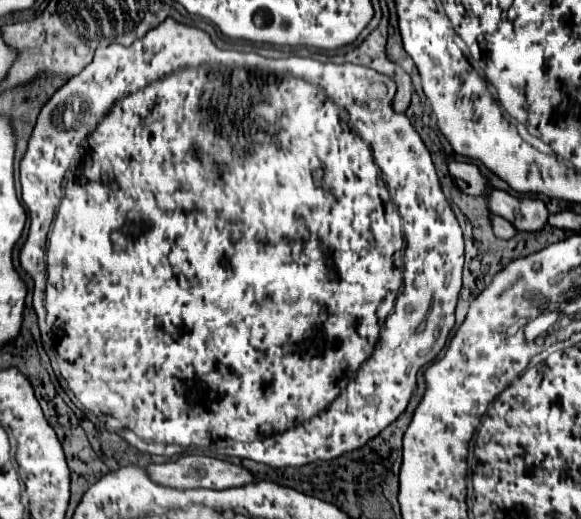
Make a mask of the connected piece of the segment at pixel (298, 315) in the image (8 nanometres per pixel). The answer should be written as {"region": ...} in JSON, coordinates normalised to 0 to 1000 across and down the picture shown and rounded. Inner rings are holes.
{"region":[[[284,35],[267,58],[256,58],[243,77],[232,77],[222,92],[208,89],[208,85],[188,85],[181,92],[167,92],[164,96],[164,112],[157,123],[150,123],[139,143],[133,146],[122,146],[81,197],[77,204],[71,208],[67,224],[64,224],[64,239],[53,254],[53,266],[50,266],[50,277],[46,277],[46,293],[36,308],[36,358],[40,358],[40,389],[50,405],[50,420],[53,420],[53,435],[50,435],[50,451],[46,451],[46,462],[43,470],[36,474],[36,486],[33,486],[33,509],[36,516],[53,528],[57,543],[60,543],[60,555],[57,555],[57,597],[67,613],[67,632],[71,636],[81,636],[77,632],[77,609],[81,607],[81,624],[88,628],[88,644],[95,651],[95,678],[98,678],[98,697],[102,697],[102,717],[105,724],[115,732],[122,755],[133,763],[133,771],[153,790],[160,794],[188,832],[198,832],[225,855],[231,863],[239,867],[243,873],[255,875],[277,875],[274,871],[308,871],[315,875],[315,863],[325,863],[329,859],[344,863],[360,863],[367,871],[380,871],[384,863],[391,859],[404,859],[404,852],[429,852],[429,855],[408,855],[408,863],[401,863],[401,879],[408,882],[429,882],[429,886],[439,886],[439,890],[453,890],[453,894],[463,894],[470,902],[491,902],[491,898],[525,898],[525,894],[535,894],[542,886],[573,886],[594,871],[608,871],[614,863],[621,863],[628,852],[635,852],[639,844],[645,844],[663,821],[670,821],[704,778],[714,748],[718,748],[718,713],[738,697],[745,697],[752,690],[752,682],[762,674],[766,659],[769,659],[769,647],[773,647],[773,636],[780,632],[783,624],[783,590],[787,590],[787,570],[790,570],[790,559],[793,559],[793,520],[797,520],[797,447],[790,439],[790,428],[773,397],[773,389],[766,385],[762,378],[762,366],[759,366],[759,355],[756,355],[756,343],[752,343],[752,331],[749,331],[749,320],[745,320],[745,308],[742,308],[742,297],[738,289],[731,285],[725,262],[718,258],[718,250],[707,243],[704,227],[697,220],[683,220],[676,212],[676,185],[680,185],[680,158],[676,150],[663,146],[663,143],[652,143],[639,131],[628,131],[628,127],[611,127],[611,123],[575,123],[570,119],[559,119],[552,110],[559,108],[551,96],[552,92],[535,92],[528,89],[528,108],[508,108],[508,98],[499,102],[499,112],[487,112],[487,116],[460,116],[460,112],[449,112],[446,104],[418,104],[418,100],[398,100],[398,96],[377,96],[367,77],[360,73],[356,62],[343,58],[343,54],[332,54],[332,50],[318,50],[318,46],[308,46],[301,42],[298,35]],[[418,127],[453,127],[453,135],[446,139],[422,139]],[[312,131],[329,131],[329,150],[322,146],[298,146],[294,139],[305,139]],[[81,451],[84,451],[84,478],[81,478],[81,566],[77,566],[79,551],[79,507],[77,487],[81,474]],[[694,451],[697,451],[697,528],[690,520],[690,501],[694,501]]]}

